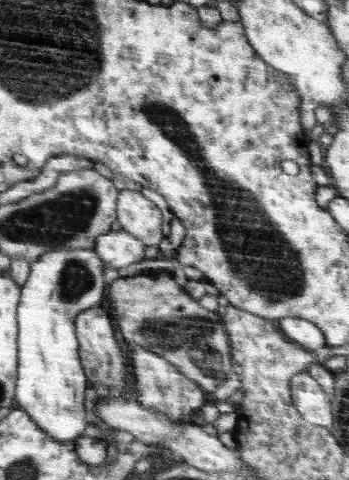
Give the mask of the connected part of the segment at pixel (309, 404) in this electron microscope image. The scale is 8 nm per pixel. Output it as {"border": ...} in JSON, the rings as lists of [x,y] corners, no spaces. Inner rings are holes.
{"border":[[[298,372],[290,380],[293,406],[311,424],[332,426],[333,416],[330,398],[309,372]]]}

